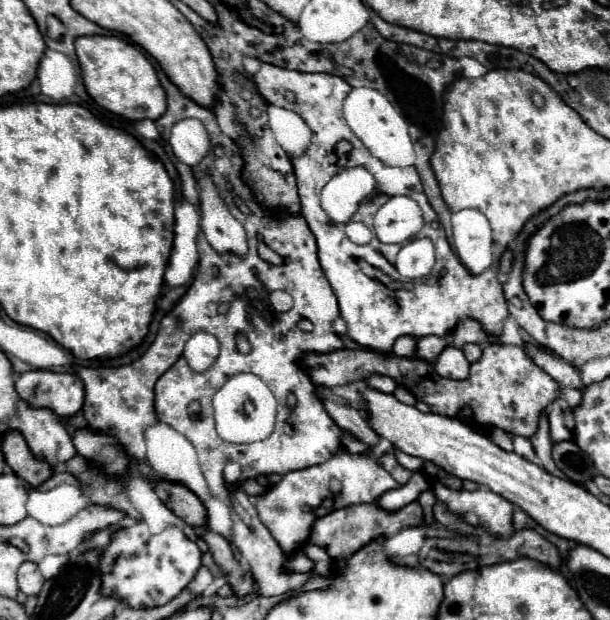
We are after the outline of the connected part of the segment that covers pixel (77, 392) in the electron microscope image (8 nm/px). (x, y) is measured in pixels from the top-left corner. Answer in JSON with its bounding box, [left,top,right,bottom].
[16,371,84,417]

